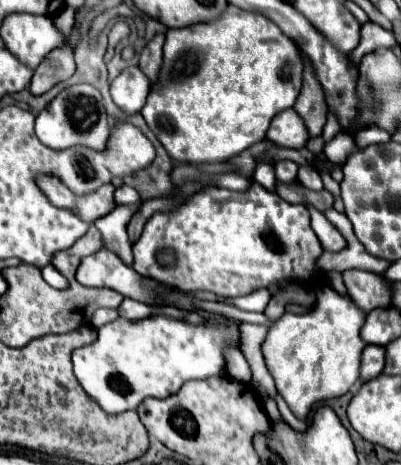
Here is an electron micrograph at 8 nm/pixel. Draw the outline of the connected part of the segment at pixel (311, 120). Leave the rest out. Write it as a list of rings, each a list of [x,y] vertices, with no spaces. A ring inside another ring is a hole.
[[[304,56],[304,62],[306,62],[304,86],[302,86],[302,92],[294,104],[294,110],[304,120],[308,136],[318,138],[322,134],[324,124],[326,124],[326,102],[324,102],[324,92],[314,76],[314,68],[306,56]]]

